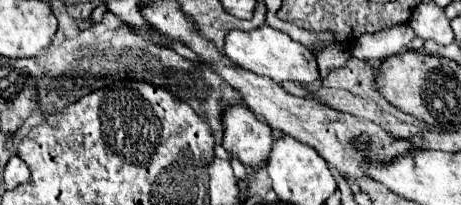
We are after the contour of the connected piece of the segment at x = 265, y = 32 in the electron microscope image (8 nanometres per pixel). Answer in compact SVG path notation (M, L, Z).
M267 24L257 30L251 30L251 32L241 32L241 30L229 32L225 38L225 52L241 68L247 68L247 70L267 76L267 78L273 78L275 82L291 80L291 82L299 82L299 84L311 84L319 78L315 54L307 46L293 42L285 32L275 30Z

